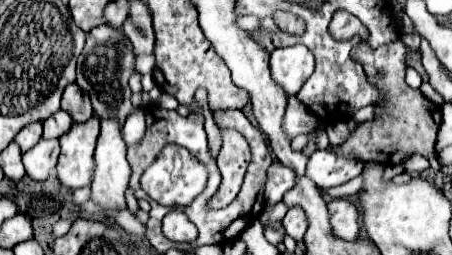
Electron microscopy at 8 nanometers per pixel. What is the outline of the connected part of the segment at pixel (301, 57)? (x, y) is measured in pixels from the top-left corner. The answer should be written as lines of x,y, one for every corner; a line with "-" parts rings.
303,44
273,50
269,66
273,72
271,74
273,80
279,86
283,86
287,96
297,94
299,88
305,84
305,80
313,74
313,68
315,68
313,54

